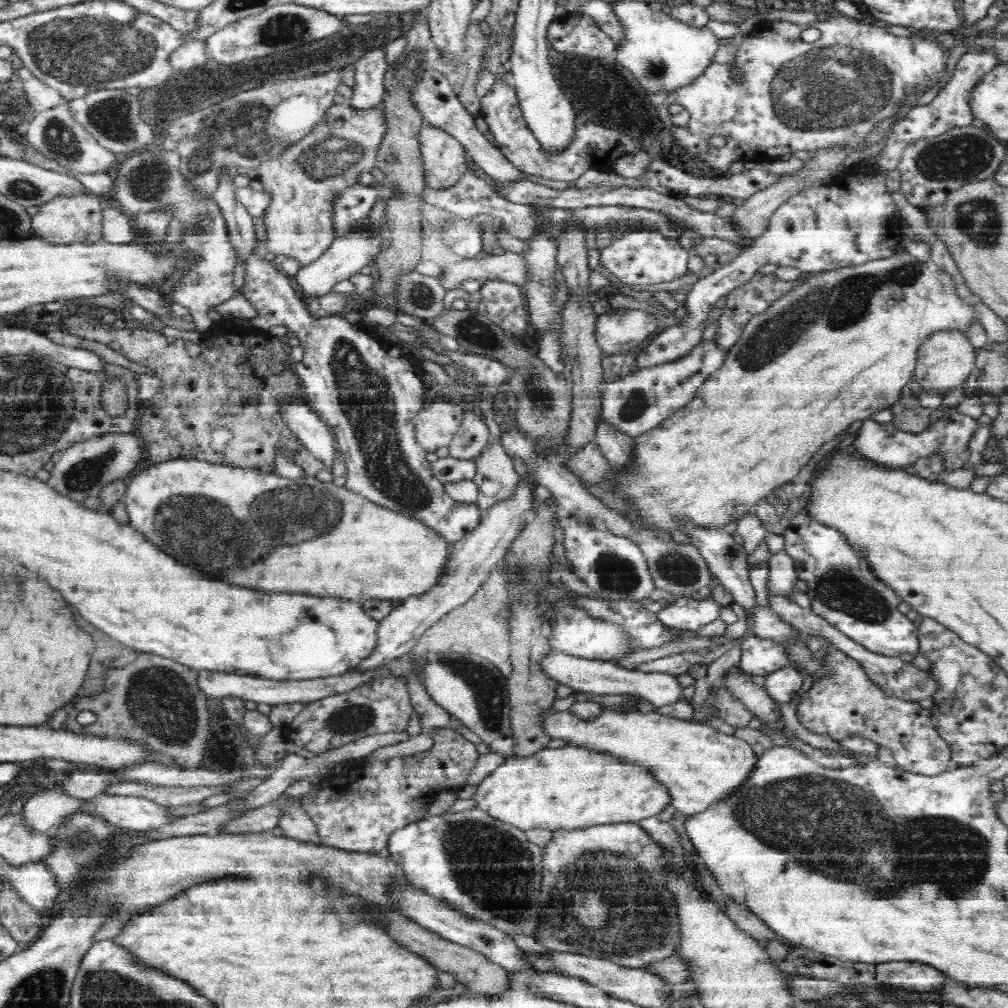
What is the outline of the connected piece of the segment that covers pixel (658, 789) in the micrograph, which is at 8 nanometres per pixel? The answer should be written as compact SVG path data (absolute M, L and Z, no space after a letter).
M566 745L564 748L544 748L530 757L508 759L482 782L472 797L476 807L488 815L510 823L523 831L544 828L551 833L556 829L581 829L590 825L638 823L665 810L671 804L671 794L656 780L645 766L629 764L615 754L595 752L583 746Z

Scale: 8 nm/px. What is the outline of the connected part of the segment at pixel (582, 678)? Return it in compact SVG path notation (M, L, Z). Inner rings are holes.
M557 649L550 651L541 660L541 670L546 676L558 682L564 691L581 691L597 695L637 694L649 700L657 708L678 701L684 692L684 687L678 683L678 678L674 675L663 672L640 672L637 668L630 670L616 666L612 662L570 656Z

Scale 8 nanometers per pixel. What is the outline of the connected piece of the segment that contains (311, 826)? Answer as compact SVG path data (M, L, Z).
M291 807L289 812L280 819L278 826L282 828L283 836L310 844L324 845L313 820L300 807Z

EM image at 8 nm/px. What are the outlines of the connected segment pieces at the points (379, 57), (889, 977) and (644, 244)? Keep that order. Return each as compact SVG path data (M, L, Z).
M376 46L354 64L355 83L348 104L356 110L368 110L386 100L384 74L389 66L385 60L385 46Z
M898 962L896 964L878 964L876 966L875 982L892 985L894 987L906 989L908 991L931 992L939 990L948 983L947 974L940 969L932 968L928 964L908 964L908 962Z
M640 228L612 240L609 246L603 248L598 269L622 285L654 285L688 274L689 256L688 250L678 240L668 240L656 231Z

